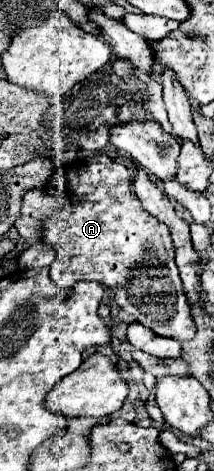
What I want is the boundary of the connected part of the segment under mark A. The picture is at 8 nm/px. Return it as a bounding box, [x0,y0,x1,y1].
[40,154,196,342]

